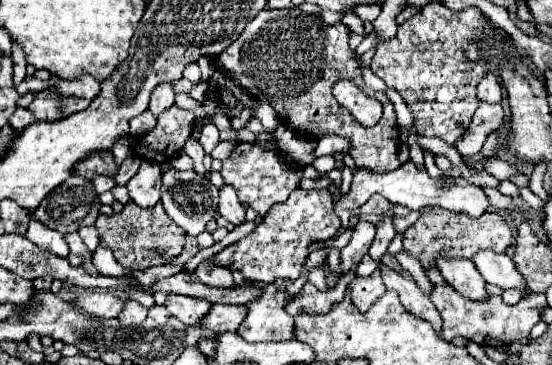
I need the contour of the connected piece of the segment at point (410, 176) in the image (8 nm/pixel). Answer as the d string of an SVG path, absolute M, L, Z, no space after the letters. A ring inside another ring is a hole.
M407 161L403 163L399 169L387 173L387 175L371 175L371 171L361 171L357 169L353 173L353 183L351 183L351 191L347 195L340 197L338 201L334 203L334 211L341 219L342 228L349 227L349 209L355 209L355 207L361 207L363 203L369 201L371 195L383 195L385 199L389 199L391 203L399 203L399 205L405 205L409 209L421 209L425 205L437 205L437 207L445 207L449 211L457 211L457 213L465 213L473 219L481 217L487 209L489 209L489 197L485 195L485 191L473 183L469 183L465 177L461 175L443 175L439 179L433 179L425 169L417 169L415 163ZM451 181L451 187L445 187L445 183Z

